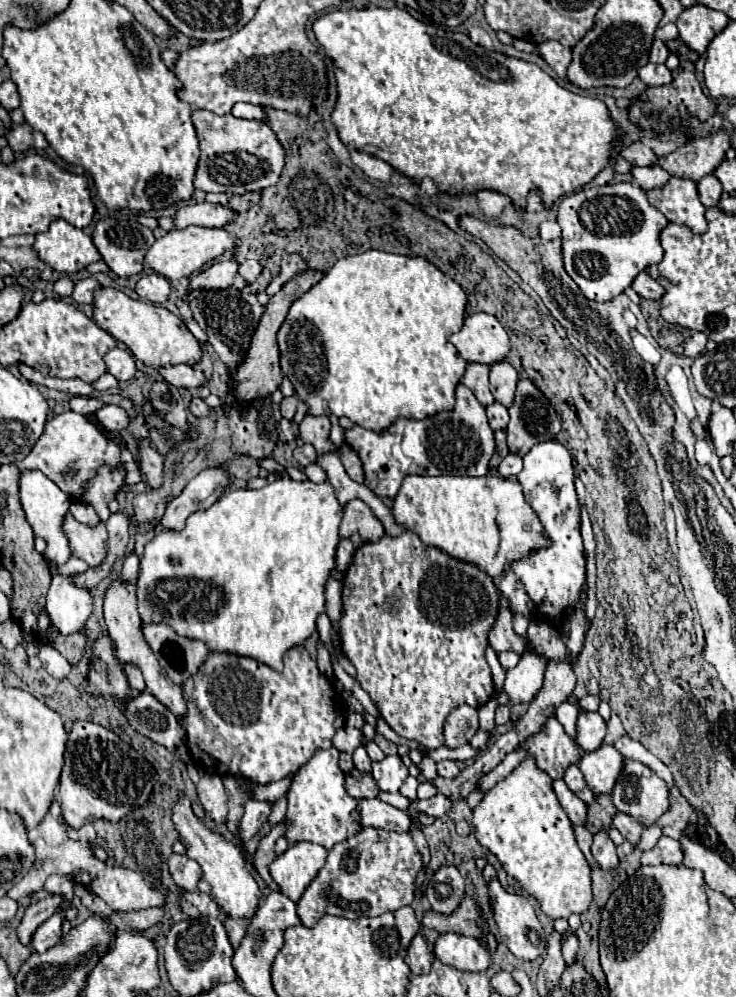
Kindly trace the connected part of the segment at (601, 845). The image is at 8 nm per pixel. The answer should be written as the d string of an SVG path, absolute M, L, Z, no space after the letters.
M600 831L598 835L594 835L594 843L592 843L592 855L596 859L596 863L610 871L614 867L618 867L618 857L616 857L616 847L612 843L612 839L608 837L606 831Z

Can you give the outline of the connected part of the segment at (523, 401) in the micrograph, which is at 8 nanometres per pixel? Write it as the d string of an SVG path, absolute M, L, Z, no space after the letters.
M530 379L518 381L516 399L514 399L514 405L508 409L508 413L510 413L510 423L508 423L508 429L506 429L506 437L508 437L508 449L514 455L520 455L520 457L526 455L536 443L556 439L556 435L560 431L560 419L558 419L554 407L534 387L534 383Z

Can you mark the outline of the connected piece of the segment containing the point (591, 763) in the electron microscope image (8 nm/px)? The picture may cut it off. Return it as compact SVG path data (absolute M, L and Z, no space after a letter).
M602 745L600 749L592 753L584 753L580 763L580 771L586 777L588 787L600 795L600 793L612 793L614 783L624 767L624 757L616 751L614 745Z

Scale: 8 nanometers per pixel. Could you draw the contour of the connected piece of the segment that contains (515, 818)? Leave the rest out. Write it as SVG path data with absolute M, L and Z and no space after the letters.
M534 757L522 759L504 781L484 795L474 809L472 825L478 843L496 855L504 871L540 903L548 917L568 919L572 913L588 911L592 903L590 867L576 845L568 815L554 795L550 775L538 769Z

